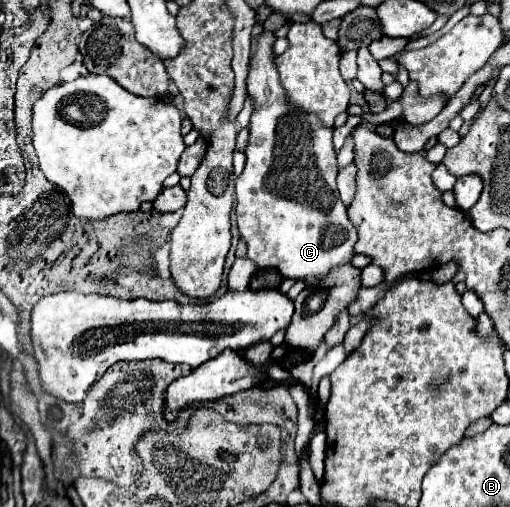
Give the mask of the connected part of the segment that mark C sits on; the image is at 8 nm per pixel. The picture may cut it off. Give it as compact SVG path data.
M261 33L257 53L251 59L247 93L253 101L253 113L249 123L249 139L245 147L245 169L235 181L237 203L237 229L241 239L247 243L249 257L255 261L259 269L277 269L287 279L309 279L309 277L325 277L333 267L341 263L349 263L353 253L353 245L357 239L355 227L347 217L347 207L339 199L339 191L335 185L337 177L337 153L333 149L333 127L321 123L321 119L313 113L305 113L299 107L291 105L287 93L279 81L279 73L275 69L273 55L273 33Z

